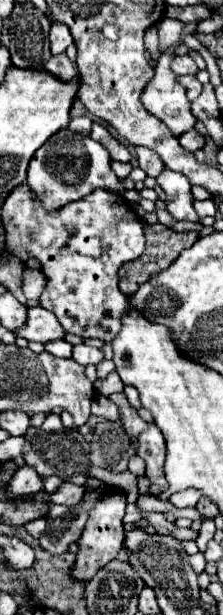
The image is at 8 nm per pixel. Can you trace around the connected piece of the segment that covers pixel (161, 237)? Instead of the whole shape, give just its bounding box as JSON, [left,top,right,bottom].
[120,224,198,294]

